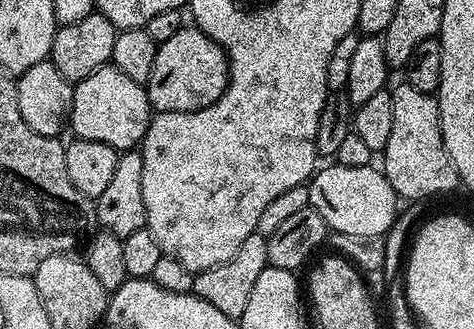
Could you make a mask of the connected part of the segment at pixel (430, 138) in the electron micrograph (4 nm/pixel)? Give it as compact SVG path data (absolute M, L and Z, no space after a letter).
M401 83L398 89L392 90L392 94L395 124L391 127L391 139L387 139L387 147L383 151L383 172L393 190L397 192L398 198L409 203L424 202L425 197L433 197L436 193L449 193L453 188L458 188L457 169L443 143L436 96L424 93L408 83Z

